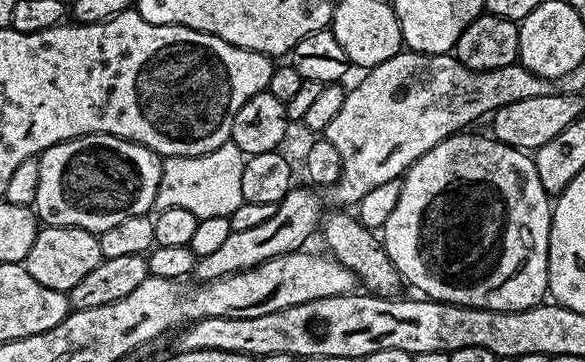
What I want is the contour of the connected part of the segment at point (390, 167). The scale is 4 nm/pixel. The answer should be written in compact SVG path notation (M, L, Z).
M408 49L393 56L393 60L385 60L385 64L377 64L362 77L352 90L346 91L341 112L329 120L325 131L325 141L333 144L341 156L341 176L329 190L334 205L339 208L354 207L367 193L373 192L373 188L402 179L407 169L421 155L429 152L429 148L451 134L466 131L470 122L483 117L486 119L496 110L505 108L505 104L549 93L548 79L518 64L492 70L474 70L465 68L465 64L455 59L454 53L419 54L416 50Z

